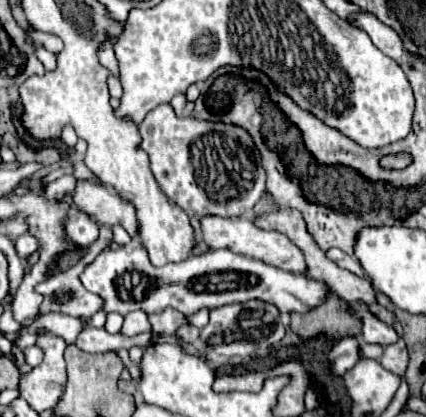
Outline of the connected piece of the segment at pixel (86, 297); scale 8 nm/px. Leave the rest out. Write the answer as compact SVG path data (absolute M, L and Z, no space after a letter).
M79 260L79 264L67 272L51 276L35 286L35 292L43 296L45 312L63 312L87 320L101 310L103 302L99 302L95 294L87 292L79 282L79 270L83 270L83 260Z

